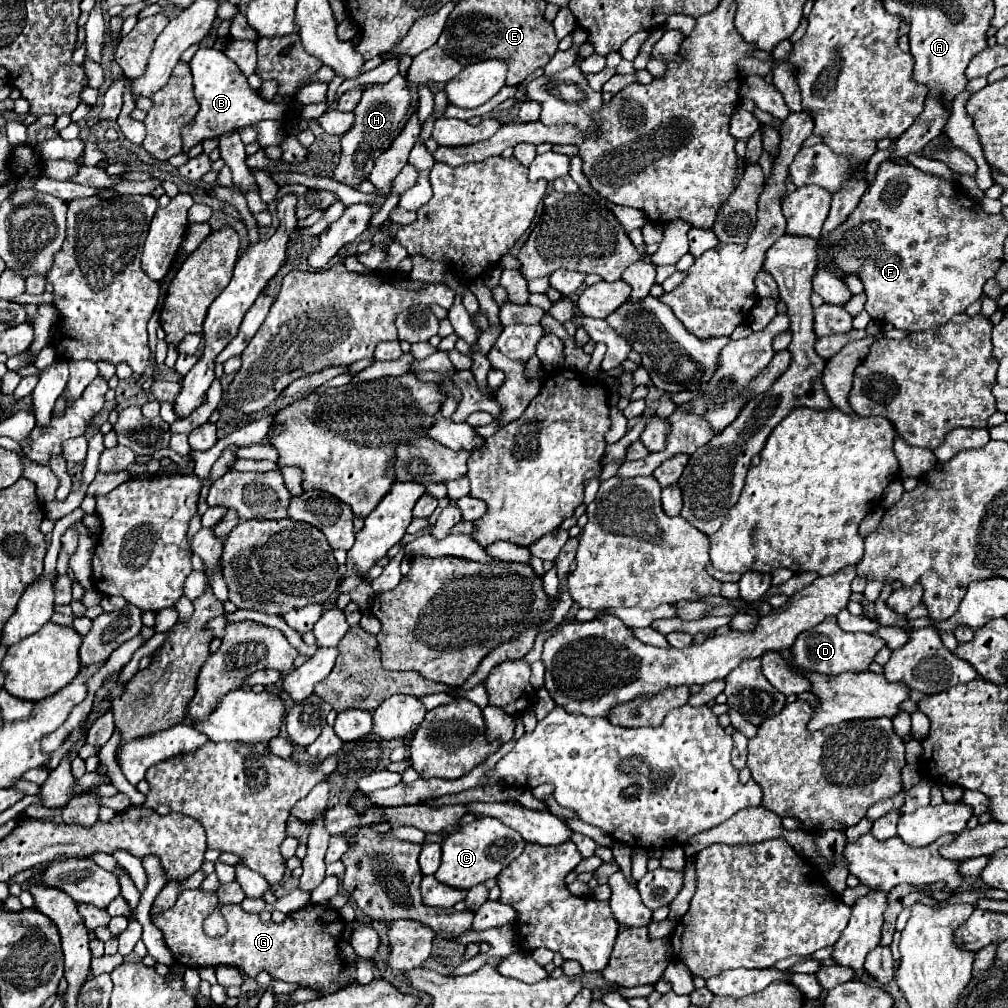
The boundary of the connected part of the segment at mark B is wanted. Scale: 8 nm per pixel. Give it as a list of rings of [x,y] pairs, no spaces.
[[[199,48],[189,62],[195,86],[195,98],[199,102],[199,112],[193,118],[191,126],[181,128],[183,152],[187,154],[195,144],[201,144],[209,138],[219,138],[225,132],[235,132],[239,128],[257,124],[261,120],[283,120],[289,110],[285,104],[265,102],[259,92],[251,90],[247,84],[247,76],[233,64],[221,50],[215,48]]]

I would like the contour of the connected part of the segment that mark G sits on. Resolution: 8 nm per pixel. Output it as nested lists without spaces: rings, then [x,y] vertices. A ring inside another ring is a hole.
[[[201,888],[181,890],[173,908],[151,916],[179,964],[189,968],[219,964],[235,966],[251,978],[259,972],[269,972],[275,980],[291,982],[301,988],[315,988],[321,996],[345,988],[345,982],[339,978],[339,972],[343,970],[343,962],[339,960],[339,942],[345,930],[345,918],[333,908],[309,904],[287,914],[285,920],[277,924],[273,920],[263,922],[259,914],[243,912],[239,904],[223,904],[219,910],[225,916],[229,930],[221,938],[209,938],[203,932],[203,920],[217,908],[217,904],[217,892],[205,892]]]

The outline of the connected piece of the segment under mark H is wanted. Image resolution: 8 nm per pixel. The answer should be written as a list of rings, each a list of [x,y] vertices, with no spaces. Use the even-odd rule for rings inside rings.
[[[401,74],[393,76],[387,84],[373,84],[363,92],[361,102],[353,110],[355,124],[351,126],[351,130],[347,130],[341,136],[341,160],[335,168],[337,182],[343,182],[355,188],[359,182],[363,182],[369,176],[373,168],[373,160],[369,158],[377,154],[381,148],[385,148],[389,138],[395,138],[401,132],[403,128],[401,124],[405,122],[409,106],[411,106],[411,92],[409,92],[407,80]]]

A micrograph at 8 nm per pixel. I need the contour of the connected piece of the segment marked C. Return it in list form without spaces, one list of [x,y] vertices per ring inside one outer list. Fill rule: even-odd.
[[[479,818],[465,824],[459,832],[449,834],[443,844],[443,862],[435,872],[441,884],[457,890],[467,890],[489,878],[495,878],[503,868],[507,868],[525,848],[525,840],[513,828],[503,826],[497,818]]]

